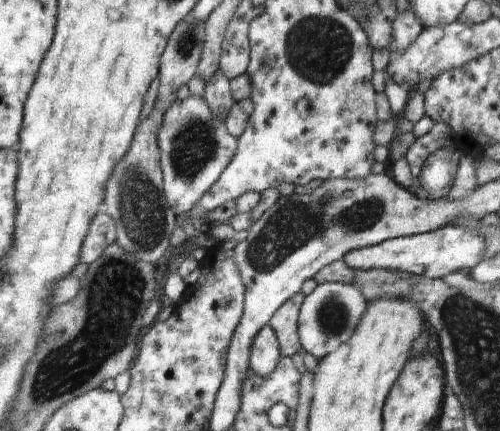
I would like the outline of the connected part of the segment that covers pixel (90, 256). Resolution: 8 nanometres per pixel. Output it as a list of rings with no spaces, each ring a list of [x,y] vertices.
[[[102,210],[93,217],[79,252],[79,263],[93,263],[103,250],[116,241],[115,222]]]

